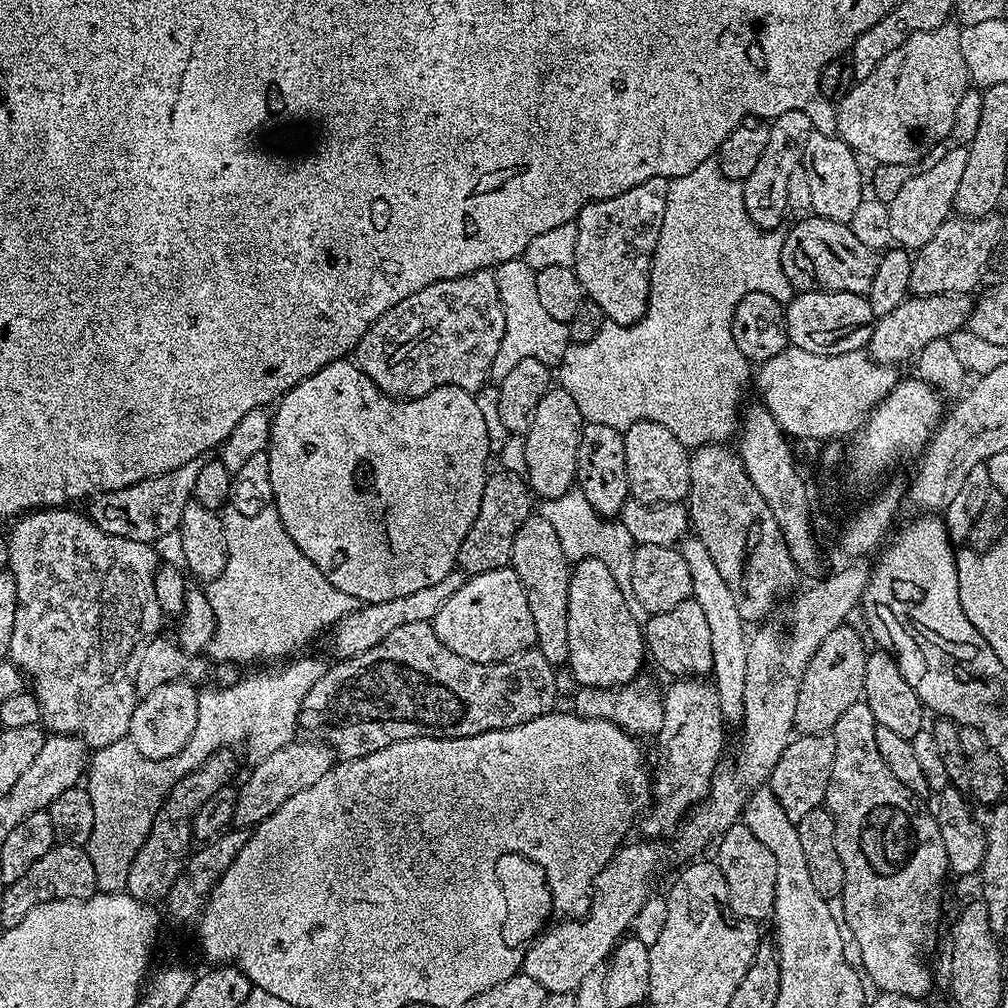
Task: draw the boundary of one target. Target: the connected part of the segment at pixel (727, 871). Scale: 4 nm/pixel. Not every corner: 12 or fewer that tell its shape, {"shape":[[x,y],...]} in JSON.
{"shape":[[743,822],[717,841],[729,911],[771,917],[774,854]]}

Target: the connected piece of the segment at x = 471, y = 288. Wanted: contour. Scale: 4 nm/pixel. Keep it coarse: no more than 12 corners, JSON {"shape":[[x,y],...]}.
{"shape":[[495,271],[402,298],[354,363],[401,400],[489,383]]}

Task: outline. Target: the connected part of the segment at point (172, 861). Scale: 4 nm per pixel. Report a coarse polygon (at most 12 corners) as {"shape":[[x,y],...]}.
{"shape":[[232,750],[176,781],[126,890],[163,901],[194,848],[198,810],[236,776]]}

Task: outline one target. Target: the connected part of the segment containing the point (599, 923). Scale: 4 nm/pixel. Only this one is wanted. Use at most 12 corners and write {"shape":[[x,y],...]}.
{"shape":[[621,844],[584,921],[553,923],[524,948],[523,975],[575,992],[633,927],[660,852]]}

